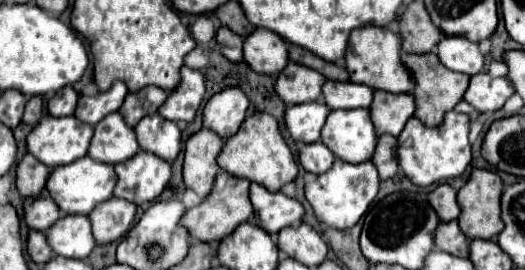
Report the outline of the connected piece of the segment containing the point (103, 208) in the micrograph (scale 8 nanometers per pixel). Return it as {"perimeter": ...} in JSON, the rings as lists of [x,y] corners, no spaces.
{"perimeter":[[[112,197],[110,201],[96,205],[96,209],[90,213],[96,243],[112,243],[124,237],[132,229],[134,217],[136,205],[126,199]]]}

